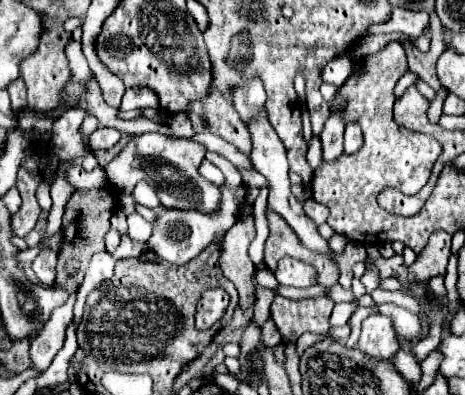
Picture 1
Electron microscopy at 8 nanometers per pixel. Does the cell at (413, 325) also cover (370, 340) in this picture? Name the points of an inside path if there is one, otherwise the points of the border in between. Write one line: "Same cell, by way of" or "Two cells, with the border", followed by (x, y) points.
Two cells, with the border (379, 313), (391, 317), (393, 319), (395, 330), (397, 331), (397, 334), (399, 336)

